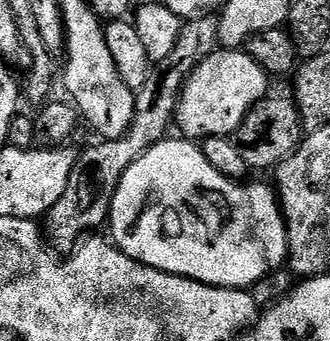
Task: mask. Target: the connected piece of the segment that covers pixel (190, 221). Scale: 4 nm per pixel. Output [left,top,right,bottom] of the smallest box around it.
[109,138,289,289]

